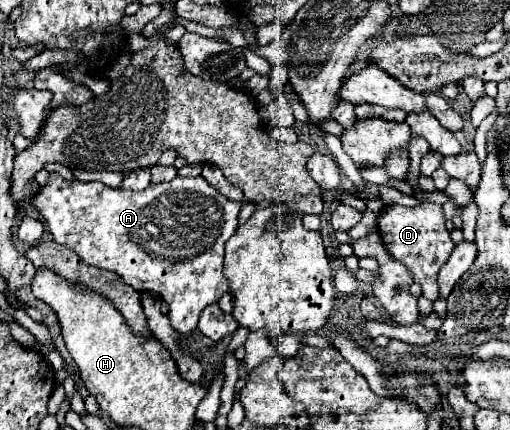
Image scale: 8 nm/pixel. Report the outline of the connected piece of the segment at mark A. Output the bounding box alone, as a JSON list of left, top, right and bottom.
[32,175,240,333]

